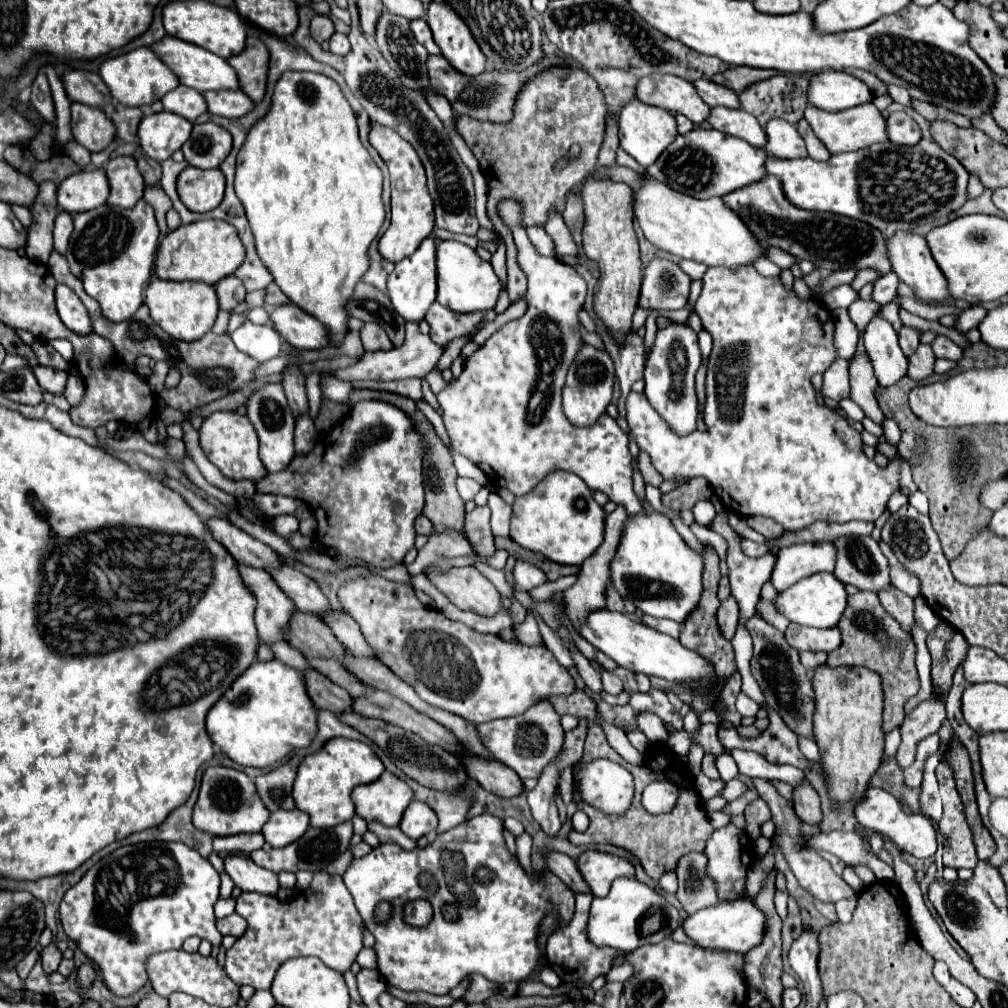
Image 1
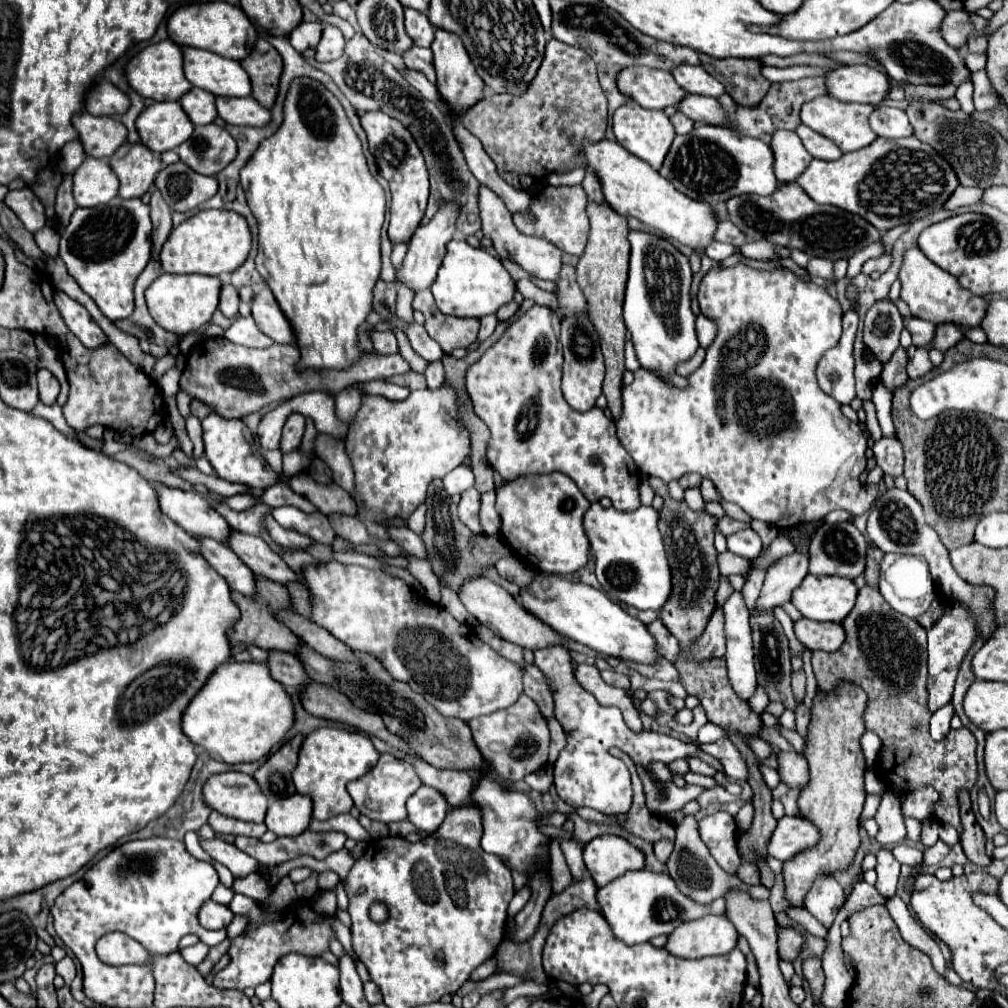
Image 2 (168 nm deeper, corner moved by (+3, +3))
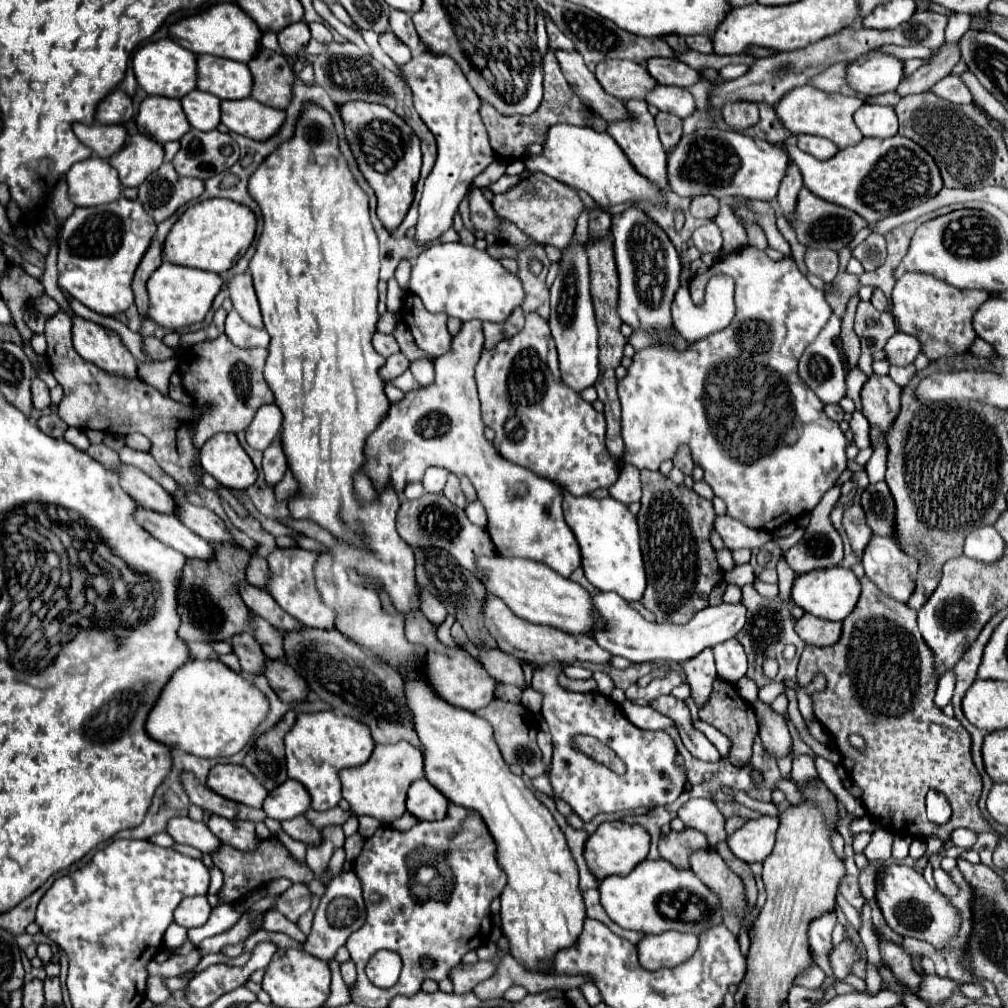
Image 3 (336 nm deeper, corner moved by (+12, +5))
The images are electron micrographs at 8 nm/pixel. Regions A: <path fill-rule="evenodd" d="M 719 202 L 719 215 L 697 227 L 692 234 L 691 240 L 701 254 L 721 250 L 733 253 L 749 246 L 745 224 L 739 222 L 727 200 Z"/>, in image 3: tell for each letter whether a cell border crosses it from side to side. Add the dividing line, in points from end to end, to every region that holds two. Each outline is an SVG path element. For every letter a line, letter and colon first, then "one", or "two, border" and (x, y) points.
A: two, border (714, 220), (713, 222), (719, 229), (722, 237), (723, 249)

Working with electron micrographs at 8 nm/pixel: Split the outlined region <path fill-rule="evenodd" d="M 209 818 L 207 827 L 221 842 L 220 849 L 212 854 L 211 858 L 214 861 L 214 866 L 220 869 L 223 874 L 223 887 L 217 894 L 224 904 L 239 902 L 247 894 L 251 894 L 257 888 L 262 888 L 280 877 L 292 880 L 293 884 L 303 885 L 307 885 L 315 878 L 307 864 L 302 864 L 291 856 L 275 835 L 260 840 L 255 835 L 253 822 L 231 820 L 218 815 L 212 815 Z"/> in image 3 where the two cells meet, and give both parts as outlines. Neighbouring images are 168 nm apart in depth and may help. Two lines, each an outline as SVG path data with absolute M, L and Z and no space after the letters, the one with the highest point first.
M212 815L207 827L216 835L221 844L228 845L242 852L256 852L261 840L255 835L255 824L251 821L226 819Z
M275 835L261 840L260 848L257 848L256 852L237 851L233 847L221 844L220 849L212 854L211 858L214 861L214 866L223 874L223 887L217 894L224 904L239 902L247 894L251 894L257 888L262 888L280 877L292 880L293 884L303 885L307 885L315 878L307 864L302 864L291 856Z

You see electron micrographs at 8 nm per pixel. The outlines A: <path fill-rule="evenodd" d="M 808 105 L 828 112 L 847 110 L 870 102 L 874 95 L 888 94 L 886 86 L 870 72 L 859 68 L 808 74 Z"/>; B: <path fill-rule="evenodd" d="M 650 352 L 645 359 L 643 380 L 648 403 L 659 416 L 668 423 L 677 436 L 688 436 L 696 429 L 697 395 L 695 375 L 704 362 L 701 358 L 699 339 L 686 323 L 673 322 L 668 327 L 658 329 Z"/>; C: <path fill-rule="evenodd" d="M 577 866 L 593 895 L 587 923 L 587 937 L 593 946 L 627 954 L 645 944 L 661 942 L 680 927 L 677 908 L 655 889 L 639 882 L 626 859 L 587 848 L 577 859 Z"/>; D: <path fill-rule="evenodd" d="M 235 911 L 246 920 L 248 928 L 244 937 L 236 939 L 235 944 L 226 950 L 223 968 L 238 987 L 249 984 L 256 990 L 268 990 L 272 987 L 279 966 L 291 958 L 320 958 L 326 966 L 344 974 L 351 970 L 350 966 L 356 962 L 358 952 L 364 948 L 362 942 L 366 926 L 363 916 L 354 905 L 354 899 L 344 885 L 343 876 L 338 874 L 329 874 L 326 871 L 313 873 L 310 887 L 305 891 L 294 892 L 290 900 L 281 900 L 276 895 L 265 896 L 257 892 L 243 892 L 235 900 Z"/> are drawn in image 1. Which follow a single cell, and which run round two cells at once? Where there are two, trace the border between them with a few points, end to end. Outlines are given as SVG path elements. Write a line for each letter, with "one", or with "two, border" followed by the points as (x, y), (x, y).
A: two, border (843, 71), (861, 79), (874, 94)
B: one
C: two, border (634, 877), (617, 877), (610, 884), (605, 896), (593, 897)
D: one

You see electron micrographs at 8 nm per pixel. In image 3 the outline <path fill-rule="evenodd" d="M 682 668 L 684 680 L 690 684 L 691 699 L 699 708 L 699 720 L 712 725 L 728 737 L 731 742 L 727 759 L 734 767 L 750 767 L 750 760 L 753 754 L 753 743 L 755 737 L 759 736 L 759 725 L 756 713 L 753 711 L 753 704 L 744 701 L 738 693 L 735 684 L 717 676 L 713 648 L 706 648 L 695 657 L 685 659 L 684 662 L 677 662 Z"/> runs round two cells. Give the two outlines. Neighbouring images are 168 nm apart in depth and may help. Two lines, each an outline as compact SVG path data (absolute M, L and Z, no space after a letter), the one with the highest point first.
M706 648L695 657L677 662L682 668L684 680L690 684L691 699L697 707L702 707L709 699L713 682L717 677L713 648Z
M717 676L713 682L712 692L704 706L699 707L699 720L712 725L728 737L731 742L727 759L734 767L750 767L750 760L753 754L753 743L755 737L759 736L759 725L756 713L753 711L753 704L744 701L738 693L735 684Z

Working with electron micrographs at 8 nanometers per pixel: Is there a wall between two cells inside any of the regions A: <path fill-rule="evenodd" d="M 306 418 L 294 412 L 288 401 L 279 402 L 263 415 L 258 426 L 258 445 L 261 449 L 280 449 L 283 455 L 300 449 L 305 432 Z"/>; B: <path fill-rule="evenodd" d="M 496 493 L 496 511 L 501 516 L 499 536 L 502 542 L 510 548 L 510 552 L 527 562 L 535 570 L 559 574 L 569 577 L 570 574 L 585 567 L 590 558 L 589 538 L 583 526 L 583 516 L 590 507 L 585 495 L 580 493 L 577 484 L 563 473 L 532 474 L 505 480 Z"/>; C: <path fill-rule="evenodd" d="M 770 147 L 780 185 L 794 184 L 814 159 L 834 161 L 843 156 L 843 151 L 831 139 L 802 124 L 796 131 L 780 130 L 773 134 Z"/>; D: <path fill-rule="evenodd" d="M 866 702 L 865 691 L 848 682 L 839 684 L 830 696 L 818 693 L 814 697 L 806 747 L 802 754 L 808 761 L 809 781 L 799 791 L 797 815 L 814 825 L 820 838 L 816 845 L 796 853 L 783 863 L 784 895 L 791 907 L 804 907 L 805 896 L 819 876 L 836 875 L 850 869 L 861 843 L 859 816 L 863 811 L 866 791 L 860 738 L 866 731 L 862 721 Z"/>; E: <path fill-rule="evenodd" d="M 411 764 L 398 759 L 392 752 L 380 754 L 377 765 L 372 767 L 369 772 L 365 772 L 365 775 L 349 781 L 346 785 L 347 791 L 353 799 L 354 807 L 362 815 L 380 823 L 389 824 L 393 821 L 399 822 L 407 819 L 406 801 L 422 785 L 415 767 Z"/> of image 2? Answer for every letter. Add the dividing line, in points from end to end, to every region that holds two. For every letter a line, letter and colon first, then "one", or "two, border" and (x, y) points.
A: two, border (292, 412), (282, 426), (279, 441), (280, 448)
B: one
C: two, border (796, 131), (804, 148), (814, 158)
D: one
E: one

